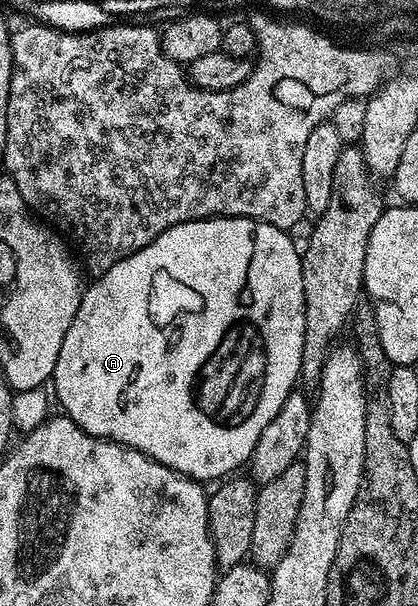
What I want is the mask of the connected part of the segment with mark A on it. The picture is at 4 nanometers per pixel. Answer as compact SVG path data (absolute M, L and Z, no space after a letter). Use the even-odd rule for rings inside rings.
M196 219L159 233L155 241L111 265L107 273L96 276L93 284L84 288L75 321L71 321L71 329L67 329L67 337L63 337L63 349L59 349L59 361L55 361L51 387L57 390L60 410L87 433L100 439L110 439L113 443L122 443L125 447L134 447L136 451L142 451L191 479L221 481L232 476L236 467L244 468L253 456L263 429L271 425L283 401L287 401L289 394L298 386L301 373L305 332L303 269L301 251L289 235L292 234L288 230L257 219Z

